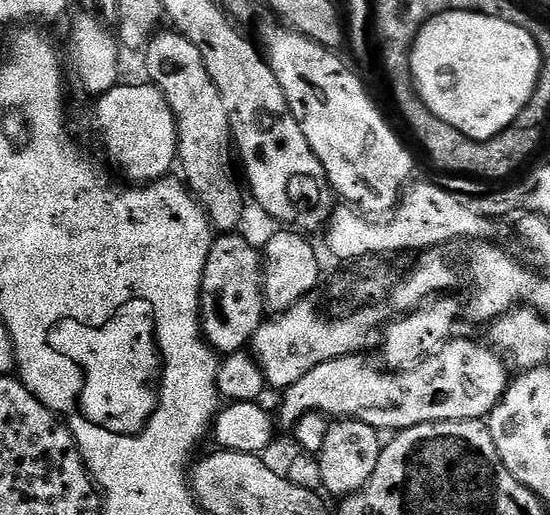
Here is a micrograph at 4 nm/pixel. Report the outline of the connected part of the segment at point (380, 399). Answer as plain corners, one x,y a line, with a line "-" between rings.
452,339
420,365
398,371
370,365
363,355
321,363
321,367
313,367
309,375
297,379
293,387
282,390
278,424
293,427
306,413
360,421
380,431
398,431
438,421
485,419
502,399
509,376
504,358
494,348
484,345

